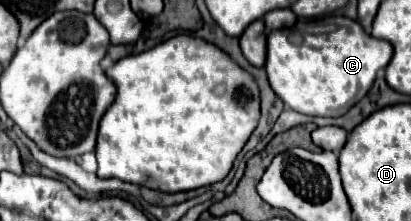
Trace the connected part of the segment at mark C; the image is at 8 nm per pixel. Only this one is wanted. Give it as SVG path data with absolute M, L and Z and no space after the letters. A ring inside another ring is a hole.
M330 16L318 22L324 24L324 32L308 34L298 28L270 32L264 68L272 90L288 108L308 116L344 116L370 90L376 72L386 68L392 46L368 36L356 20L346 16Z

